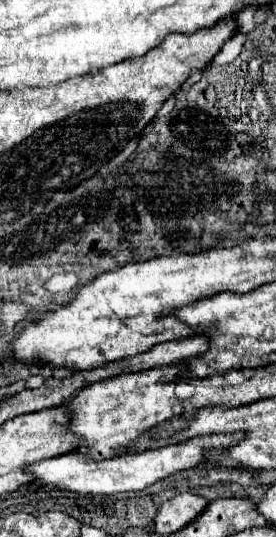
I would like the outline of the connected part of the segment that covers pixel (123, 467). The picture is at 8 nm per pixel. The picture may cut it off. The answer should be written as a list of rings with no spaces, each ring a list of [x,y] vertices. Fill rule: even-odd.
[[[231,433],[231,435],[205,435],[205,437],[193,437],[185,443],[169,445],[169,447],[159,447],[153,451],[143,451],[143,453],[127,453],[127,455],[117,455],[113,459],[87,459],[83,453],[65,453],[61,457],[45,459],[39,463],[33,463],[29,471],[37,477],[39,483],[45,485],[57,485],[59,489],[67,491],[77,491],[77,493],[91,493],[91,495],[111,495],[111,493],[121,493],[121,491],[141,491],[173,473],[193,469],[199,463],[205,461],[205,457],[211,451],[225,451],[227,447],[237,445],[245,433]]]

